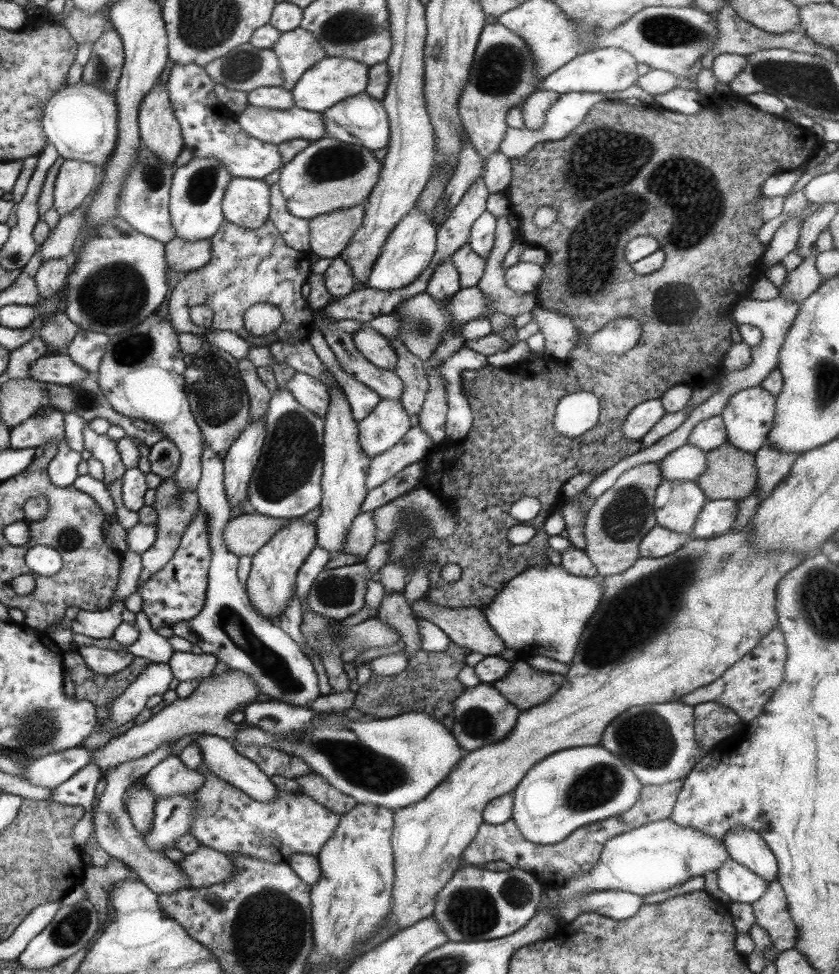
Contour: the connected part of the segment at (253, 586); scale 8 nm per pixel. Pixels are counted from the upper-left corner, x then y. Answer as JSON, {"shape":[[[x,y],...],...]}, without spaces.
{"shape":[[[289,518],[277,535],[267,541],[251,557],[250,569],[244,582],[245,594],[251,608],[273,622],[289,604],[296,589],[296,576],[307,555],[316,546],[316,530],[313,522],[300,518]]]}

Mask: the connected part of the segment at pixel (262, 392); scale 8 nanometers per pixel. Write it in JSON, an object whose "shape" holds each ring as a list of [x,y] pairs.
{"shape":[[[246,357],[239,359],[237,363],[241,380],[249,398],[248,424],[264,418],[269,400],[272,398],[269,390],[257,378],[255,367],[256,365],[249,362]]]}

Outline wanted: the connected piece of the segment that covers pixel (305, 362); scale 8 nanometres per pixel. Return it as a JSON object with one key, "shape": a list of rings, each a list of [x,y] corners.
{"shape":[[[306,341],[297,344],[271,343],[269,354],[272,361],[285,363],[295,371],[305,373],[319,380],[325,387],[335,387],[336,385],[338,387],[332,375],[327,372],[315,352],[313,352],[311,344]]]}

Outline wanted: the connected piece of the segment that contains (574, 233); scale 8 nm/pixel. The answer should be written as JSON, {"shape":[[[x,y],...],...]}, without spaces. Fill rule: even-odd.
{"shape":[[[730,92],[722,96],[715,96],[708,103],[703,102],[701,108],[690,115],[663,109],[659,105],[635,108],[629,105],[610,103],[609,101],[597,101],[591,105],[583,120],[565,138],[538,142],[530,149],[527,155],[521,158],[511,158],[510,185],[503,192],[503,195],[508,200],[509,214],[516,216],[520,220],[520,230],[518,230],[517,238],[525,244],[539,246],[547,251],[547,264],[542,267],[543,277],[541,277],[540,285],[535,290],[537,300],[540,300],[541,308],[550,311],[556,310],[558,313],[564,314],[563,316],[571,318],[571,322],[573,322],[573,326],[577,330],[578,344],[574,346],[574,349],[570,352],[570,357],[564,362],[556,361],[551,356],[544,354],[541,358],[539,358],[539,355],[534,356],[532,360],[528,360],[527,357],[527,359],[514,364],[509,369],[493,368],[487,364],[480,369],[461,371],[461,376],[457,380],[458,389],[467,398],[467,404],[469,404],[472,414],[471,428],[467,436],[457,442],[434,445],[428,456],[425,456],[422,460],[423,475],[421,475],[418,483],[418,486],[423,486],[433,491],[450,506],[456,520],[455,530],[447,539],[437,541],[437,539],[431,538],[426,520],[422,520],[422,518],[418,518],[418,516],[413,514],[404,516],[391,538],[384,537],[384,539],[389,541],[390,545],[390,548],[388,548],[389,560],[386,562],[399,561],[406,568],[408,574],[421,565],[427,567],[430,583],[429,590],[427,590],[425,596],[429,597],[433,604],[460,611],[468,611],[472,607],[482,609],[491,602],[495,594],[505,586],[511,577],[517,576],[520,572],[525,571],[526,568],[549,563],[544,555],[545,549],[548,547],[548,537],[540,530],[540,526],[543,519],[553,515],[553,508],[559,508],[564,500],[560,494],[562,484],[576,474],[594,474],[594,476],[597,476],[603,470],[611,468],[619,460],[635,454],[641,448],[638,440],[626,439],[622,433],[622,424],[625,422],[626,416],[637,404],[652,399],[660,400],[663,397],[663,393],[676,384],[683,384],[691,390],[704,388],[707,383],[713,382],[713,379],[723,370],[722,358],[732,345],[731,332],[729,331],[733,330],[733,328],[738,329],[739,326],[732,315],[732,309],[738,301],[747,298],[749,287],[763,276],[763,273],[759,270],[759,261],[763,257],[766,244],[759,242],[758,230],[763,226],[764,220],[761,220],[761,217],[754,211],[754,202],[758,198],[762,198],[761,185],[772,174],[793,171],[794,169],[799,169],[803,164],[808,164],[822,148],[822,141],[813,135],[810,129],[798,127],[790,120],[783,119],[782,116],[760,111],[750,103],[746,103],[739,95]],[[542,206],[550,206],[551,209],[555,210],[557,216],[547,228],[539,229],[534,225],[532,216],[535,210]],[[585,214],[593,216],[593,230],[583,230],[581,228],[581,222],[583,222]],[[635,236],[653,236],[657,240],[658,249],[665,255],[665,260],[663,260],[663,265],[659,270],[655,270],[651,274],[639,275],[633,272],[631,266],[627,265],[624,254],[621,256],[621,252],[623,252],[623,244],[621,242],[625,242],[625,238],[635,238]],[[617,318],[637,320],[641,330],[641,336],[637,344],[623,354],[593,354],[589,352],[584,345],[585,340],[589,340],[597,330]],[[578,391],[589,392],[597,398],[597,401],[599,401],[598,421],[591,430],[587,430],[587,432],[580,434],[578,437],[567,438],[554,429],[554,410],[556,403],[563,396],[571,395]],[[521,496],[537,498],[540,502],[540,509],[531,520],[524,522],[525,525],[532,526],[536,530],[533,538],[527,544],[514,546],[507,541],[507,530],[511,526],[515,526],[515,524],[521,524],[521,522],[511,518],[508,510]],[[445,564],[456,564],[459,567],[460,575],[455,582],[441,580],[439,573],[441,572],[441,567],[445,566]]]}

